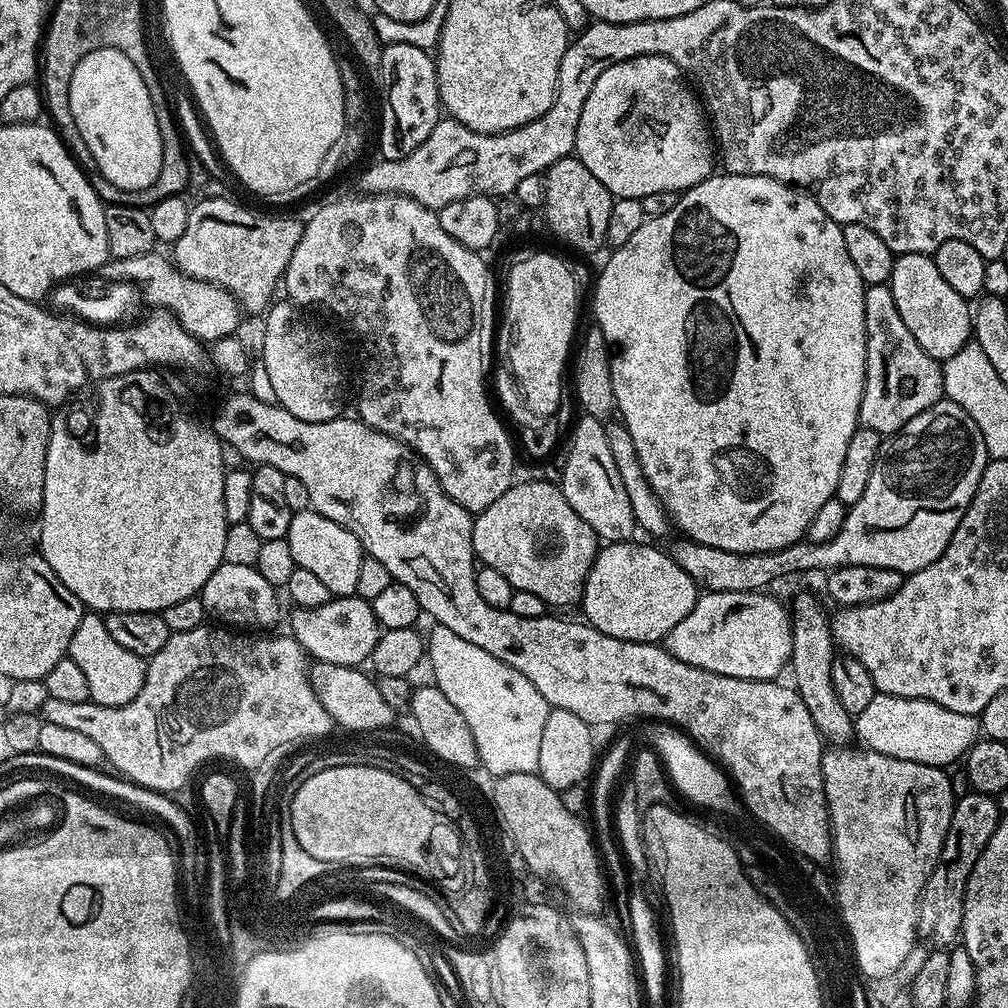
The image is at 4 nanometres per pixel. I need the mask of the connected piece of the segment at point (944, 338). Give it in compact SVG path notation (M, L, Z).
M899 253L892 267L890 287L898 318L906 322L906 330L914 334L914 342L918 342L918 346L922 346L930 358L941 362L948 360L973 339L973 309L969 301L942 279L935 259L929 253Z

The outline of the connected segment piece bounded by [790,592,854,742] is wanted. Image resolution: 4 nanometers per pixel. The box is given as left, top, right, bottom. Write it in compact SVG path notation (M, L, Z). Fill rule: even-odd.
M800 592L793 598L792 604L790 600L790 615L792 618L791 683L802 698L802 702L806 702L806 710L810 710L810 718L814 718L814 726L818 726L821 737L829 741L832 739L832 742L851 741L854 736L854 717L843 708L830 675L830 666L833 665L837 653L834 651L829 613L824 613L824 608L814 593Z

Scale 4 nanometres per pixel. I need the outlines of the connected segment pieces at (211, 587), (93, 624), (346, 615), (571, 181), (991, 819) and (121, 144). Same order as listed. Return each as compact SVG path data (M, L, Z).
M220 564L210 578L206 578L206 586L202 586L199 597L205 613L212 616L213 621L233 630L272 630L280 620L280 600L278 590L258 574L254 566L234 566Z
M85 611L82 622L78 622L78 630L74 630L74 638L70 638L67 659L78 662L78 667L86 674L86 683L90 686L90 700L102 706L126 706L142 690L142 682L146 678L148 665L146 660L131 650L126 650L121 643L114 642L106 628L106 620L101 613Z
M358 595L338 596L317 608L296 608L293 613L291 639L309 657L312 655L313 661L322 664L363 665L363 660L365 663L371 657L382 635L371 603Z
M563 156L543 173L545 198L542 214L548 219L552 232L580 252L596 252L605 247L606 225L610 222L610 210L614 199L611 192L586 170L586 166L575 156Z
M969 791L957 799L950 818L950 830L946 830L946 838L942 842L942 854L918 902L916 935L923 943L925 940L929 944L929 949L948 950L961 939L964 891L968 888L970 874L978 858L982 858L982 850L986 850L986 842L990 842L990 834L994 834L1001 815L1002 809L997 797L987 796L985 792Z
M100 52L97 59L78 68L72 99L84 140L88 140L88 148L100 160L98 173L119 188L150 186L156 178L156 168L160 168L162 136L156 136L158 125L152 120L152 104L148 104L148 92L144 92L136 68L120 52Z

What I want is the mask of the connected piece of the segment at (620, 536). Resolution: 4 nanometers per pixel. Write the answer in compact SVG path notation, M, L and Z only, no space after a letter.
M581 415L579 419L572 428L572 441L568 444L568 457L564 460L564 473L558 479L558 487L578 518L582 518L601 541L631 541L635 537L632 535L638 532L634 510L630 510L630 497L626 495L618 466L614 466L614 457L610 455L604 424L593 416Z

